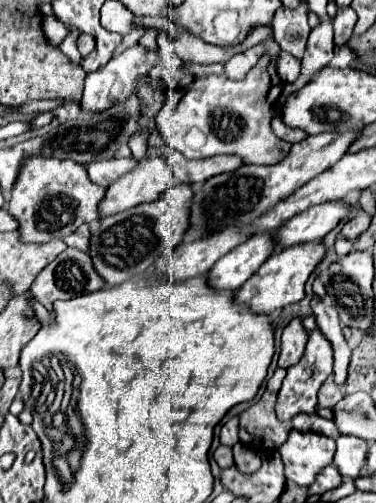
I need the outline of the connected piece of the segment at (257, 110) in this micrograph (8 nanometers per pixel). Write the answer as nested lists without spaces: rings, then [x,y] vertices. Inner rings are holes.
[[[274,37],[262,41],[262,45],[264,57],[260,57],[260,61],[242,81],[230,81],[222,75],[198,77],[178,95],[174,95],[176,101],[168,101],[168,105],[162,107],[156,123],[169,148],[180,151],[188,159],[236,153],[244,159],[244,163],[256,165],[274,165],[288,155],[292,145],[276,137],[270,127],[274,101],[280,97],[284,87],[276,71],[282,49]]]

